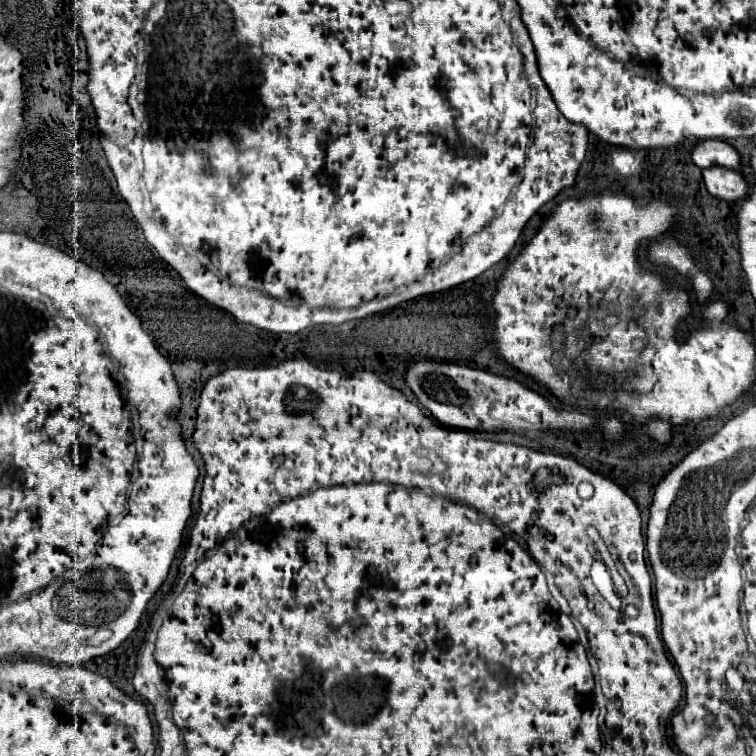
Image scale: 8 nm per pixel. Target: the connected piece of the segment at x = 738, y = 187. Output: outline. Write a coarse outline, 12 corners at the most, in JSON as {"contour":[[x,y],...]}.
{"contour":[[732,168],[702,170],[708,192],[720,200],[738,200],[748,184]]}

